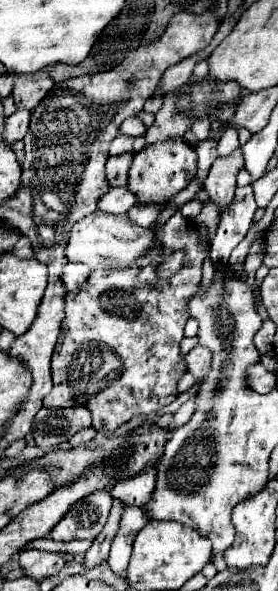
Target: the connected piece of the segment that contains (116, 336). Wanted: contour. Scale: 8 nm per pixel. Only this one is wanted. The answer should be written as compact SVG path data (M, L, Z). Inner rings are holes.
M179 211L157 227L157 243L161 243L167 251L183 249L187 253L185 267L171 279L157 281L155 269L159 253L149 253L129 267L93 269L83 287L67 293L65 319L61 323L59 339L51 357L53 389L43 399L45 407L85 405L93 415L95 429L101 433L109 433L131 417L149 415L175 399L175 385L185 373L185 361L179 353L179 343L183 339L183 329L189 319L187 299L193 297L197 291L205 255L199 247L197 227L187 221Z

